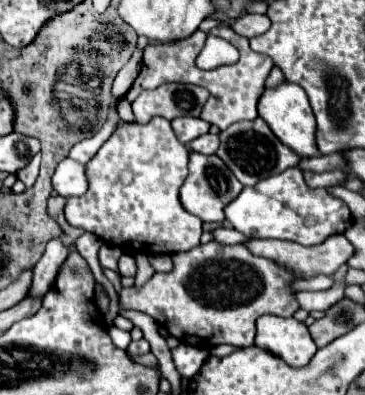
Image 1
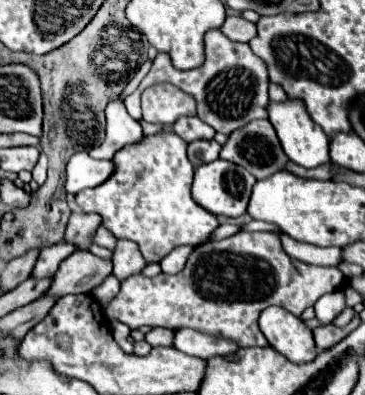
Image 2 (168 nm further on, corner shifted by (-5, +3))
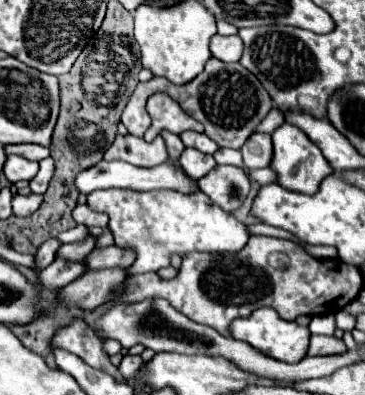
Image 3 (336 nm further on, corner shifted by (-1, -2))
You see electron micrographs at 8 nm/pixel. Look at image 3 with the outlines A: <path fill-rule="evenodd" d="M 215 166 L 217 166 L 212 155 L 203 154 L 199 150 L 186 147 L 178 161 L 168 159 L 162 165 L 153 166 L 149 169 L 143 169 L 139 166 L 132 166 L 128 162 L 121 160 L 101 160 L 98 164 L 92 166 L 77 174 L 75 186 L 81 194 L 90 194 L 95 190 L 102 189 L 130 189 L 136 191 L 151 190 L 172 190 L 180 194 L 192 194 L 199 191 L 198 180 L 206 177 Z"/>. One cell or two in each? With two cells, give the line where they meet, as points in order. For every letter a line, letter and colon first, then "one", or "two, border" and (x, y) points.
A: two, border (177, 161), (180, 168), (189, 177), (197, 181)

